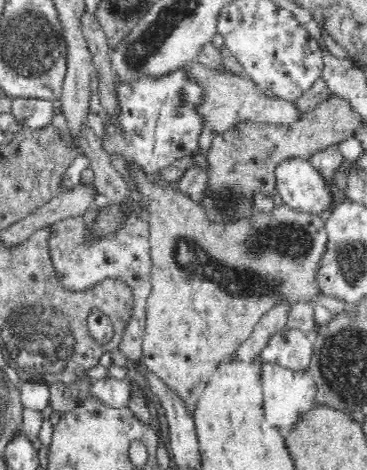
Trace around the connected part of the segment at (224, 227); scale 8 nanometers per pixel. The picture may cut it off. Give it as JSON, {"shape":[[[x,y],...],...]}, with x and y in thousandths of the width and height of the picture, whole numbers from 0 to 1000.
{"shape":[[[351,360],[351,368],[371,391],[376,409],[387,415],[392,432],[398,432],[398,464],[409,474],[411,619],[401,632],[401,691],[395,691],[395,713],[387,715],[390,772],[406,789],[422,794],[466,830],[507,853],[507,864],[523,881],[540,847],[561,823],[564,806],[586,781],[602,768],[640,753],[643,745],[681,717],[708,674],[730,660],[738,660],[738,653],[760,636],[777,636],[779,632],[798,647],[853,647],[850,636],[872,626],[858,611],[858,572],[869,568],[872,545],[880,543],[886,521],[891,521],[883,460],[809,449],[771,434],[766,438],[747,436],[733,449],[689,445],[678,460],[657,462],[657,466],[572,466],[550,434],[526,428],[488,400],[436,396],[414,385],[411,374],[384,370],[379,362]]]}

